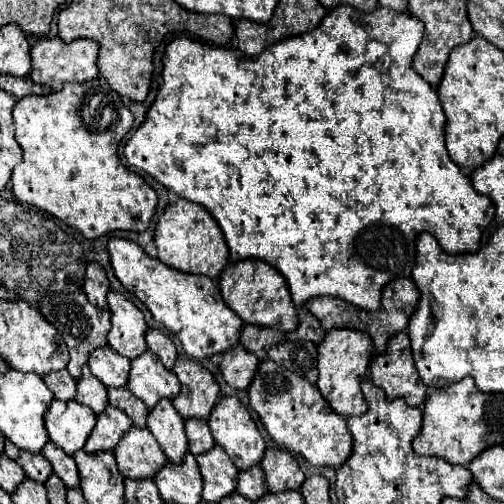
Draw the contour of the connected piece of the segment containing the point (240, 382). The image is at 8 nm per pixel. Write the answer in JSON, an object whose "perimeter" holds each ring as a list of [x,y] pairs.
{"perimeter":[[[237,344],[235,348],[229,348],[227,352],[223,352],[219,370],[231,388],[245,390],[255,374],[257,364],[259,364],[259,358],[251,356],[251,352],[241,348],[241,344]]]}

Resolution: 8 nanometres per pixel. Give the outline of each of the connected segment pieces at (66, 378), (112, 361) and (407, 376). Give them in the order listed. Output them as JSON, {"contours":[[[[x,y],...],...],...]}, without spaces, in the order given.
{"contours":[[[[67,370],[51,372],[51,374],[43,376],[43,380],[45,380],[47,388],[53,392],[53,396],[55,396],[57,400],[63,400],[63,402],[75,400],[75,394],[77,394],[77,380],[73,380]]],[[[103,346],[89,356],[89,368],[107,388],[125,388],[131,362],[125,356],[113,352],[111,346]]],[[[407,332],[391,336],[387,352],[371,358],[369,376],[379,388],[385,390],[387,400],[403,398],[409,406],[421,406],[425,402],[427,386],[415,372]]]]}

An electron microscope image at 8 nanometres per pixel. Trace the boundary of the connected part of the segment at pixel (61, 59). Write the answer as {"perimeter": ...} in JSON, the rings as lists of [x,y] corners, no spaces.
{"perimeter":[[[59,36],[55,38],[41,38],[33,44],[31,48],[31,74],[29,78],[33,82],[45,84],[51,90],[57,90],[63,86],[63,82],[83,82],[83,80],[91,80],[97,78],[97,50],[99,44],[95,44],[95,40],[89,38],[79,38],[73,42],[63,42]]]}

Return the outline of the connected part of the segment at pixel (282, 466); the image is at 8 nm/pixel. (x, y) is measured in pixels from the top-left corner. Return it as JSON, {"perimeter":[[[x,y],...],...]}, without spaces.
{"perimeter":[[[283,448],[265,450],[261,468],[265,470],[267,486],[273,494],[285,490],[299,490],[299,486],[305,482],[305,474],[301,472],[295,456]]]}

